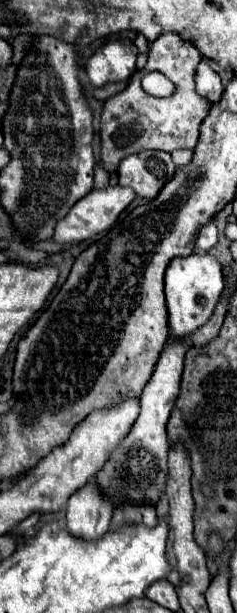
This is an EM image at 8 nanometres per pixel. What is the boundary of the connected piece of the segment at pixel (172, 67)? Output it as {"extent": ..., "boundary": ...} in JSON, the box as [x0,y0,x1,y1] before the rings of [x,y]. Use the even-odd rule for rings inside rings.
{"extent":[101,33,211,173],"boundary":[[[161,33],[159,39],[151,43],[149,49],[149,61],[143,69],[139,69],[131,79],[125,91],[109,97],[105,101],[105,109],[101,115],[101,161],[105,163],[105,169],[109,173],[115,173],[119,161],[131,153],[139,153],[145,149],[163,149],[163,151],[175,151],[175,149],[193,149],[199,137],[199,125],[207,117],[211,103],[207,103],[207,97],[199,95],[195,89],[195,69],[201,63],[201,53],[195,49],[195,43],[189,39],[183,39],[179,33]],[[149,71],[161,71],[173,85],[175,93],[171,97],[153,97],[147,95],[141,87],[141,79]]]}

